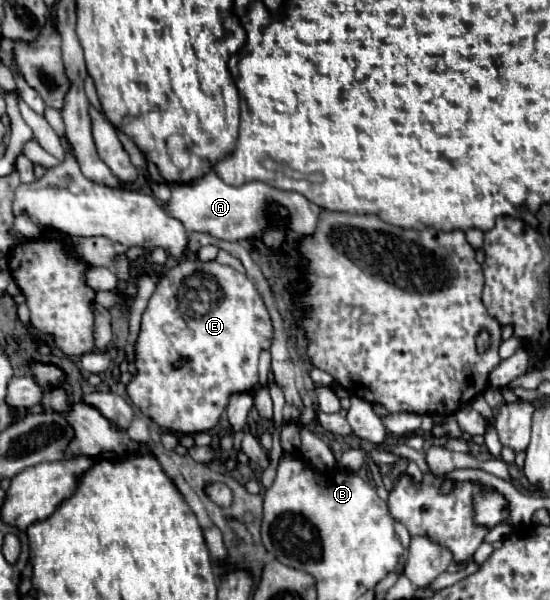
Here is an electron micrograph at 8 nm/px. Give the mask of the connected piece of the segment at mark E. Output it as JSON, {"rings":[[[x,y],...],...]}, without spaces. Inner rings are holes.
{"rings":[[[180,261],[176,267],[172,267],[156,285],[156,291],[154,295],[150,297],[148,301],[148,307],[142,315],[142,329],[140,329],[140,335],[138,335],[138,343],[136,343],[136,367],[138,367],[138,375],[132,377],[132,381],[128,383],[128,395],[132,399],[132,403],[136,407],[140,407],[140,411],[144,415],[148,415],[150,419],[154,419],[162,429],[166,431],[172,431],[172,433],[182,433],[182,435],[192,435],[192,433],[200,433],[200,431],[208,431],[212,429],[222,411],[226,409],[230,397],[234,393],[248,393],[252,389],[258,387],[258,357],[264,349],[270,349],[272,345],[272,339],[274,339],[274,327],[272,327],[272,319],[270,319],[270,313],[264,305],[264,299],[262,295],[258,293],[256,285],[252,279],[246,277],[246,273],[238,273],[236,269],[228,267],[228,265],[220,265],[218,261]],[[180,357],[190,357],[190,361],[182,367],[182,369],[174,369],[174,361],[180,359]]]}

